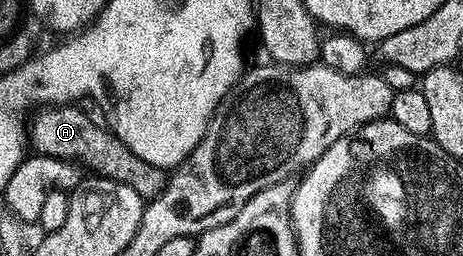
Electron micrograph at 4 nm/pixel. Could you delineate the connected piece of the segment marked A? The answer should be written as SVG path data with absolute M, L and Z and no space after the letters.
M70 104L38 109L32 115L31 125L27 130L27 138L32 149L48 158L61 158L65 162L78 163L86 171L102 178L127 184L144 200L158 198L165 190L166 171L139 160L139 156L135 156L135 152L128 150L104 125L96 126L80 110L81 108L80 105Z

